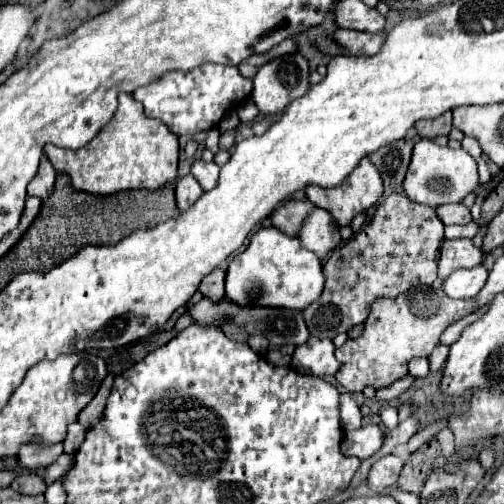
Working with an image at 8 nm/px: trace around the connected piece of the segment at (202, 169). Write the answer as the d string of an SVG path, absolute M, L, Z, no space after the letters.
M197 160L191 166L191 174L197 178L197 182L201 184L203 190L211 190L217 186L217 178L219 178L219 166L215 162L203 162Z

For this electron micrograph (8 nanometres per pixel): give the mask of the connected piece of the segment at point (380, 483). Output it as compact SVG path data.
M385 456L381 460L377 460L369 472L369 478L367 478L367 486L373 490L373 492L385 492L389 490L389 486L395 486L397 484L397 478L399 478L399 472L403 468L403 460L397 458L397 456Z

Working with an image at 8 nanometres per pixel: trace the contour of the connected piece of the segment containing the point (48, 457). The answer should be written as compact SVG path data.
M25 444L21 446L21 452L19 452L19 464L25 468L51 466L61 454L63 454L63 444L55 444L47 448L41 448L37 444Z

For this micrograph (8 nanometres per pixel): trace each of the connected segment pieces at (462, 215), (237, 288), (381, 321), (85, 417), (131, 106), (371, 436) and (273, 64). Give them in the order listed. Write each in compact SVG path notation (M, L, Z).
M443 204L437 208L437 216L441 218L443 224L469 224L471 222L471 212L463 204Z
M263 226L251 236L247 248L229 262L225 296L231 302L239 302L239 306L305 310L323 292L323 280L321 260L303 248L297 236L287 236L275 226Z
M415 286L397 298L377 298L371 304L363 334L353 340L349 338L335 350L335 358L341 362L341 370L335 374L337 382L347 392L363 392L365 386L373 386L375 390L391 386L407 374L411 358L429 356L439 344L443 330L473 310L471 300L447 298L439 286Z
M109 373L105 380L103 380L99 392L95 394L95 398L87 404L87 408L81 410L81 414L79 414L79 424L83 424L85 428L91 428L95 422L99 422L99 418L103 416L107 398L109 398L109 394L111 394L111 386L113 386L113 382L114 375Z
M121 92L115 116L87 146L79 150L65 150L47 144L45 154L57 172L71 178L75 190L107 196L135 188L155 190L173 182L177 178L179 142L177 136L163 126L163 122L147 118L143 114L143 106L139 106L131 94Z
M377 424L363 426L359 430L345 434L345 438L341 442L341 452L345 456L355 456L359 460L365 460L383 446L383 438L385 438L385 434L381 432L381 428Z
M299 52L275 58L253 78L253 102L263 114L279 114L309 90L309 62Z

